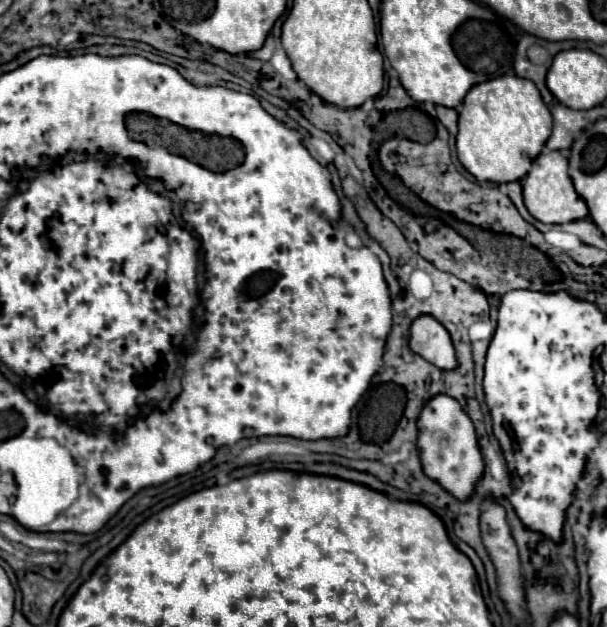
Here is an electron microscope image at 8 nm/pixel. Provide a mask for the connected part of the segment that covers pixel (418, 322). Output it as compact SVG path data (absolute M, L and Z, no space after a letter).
M431 315L417 317L411 323L409 347L413 353L425 357L441 369L453 369L457 365L453 343L447 329Z

